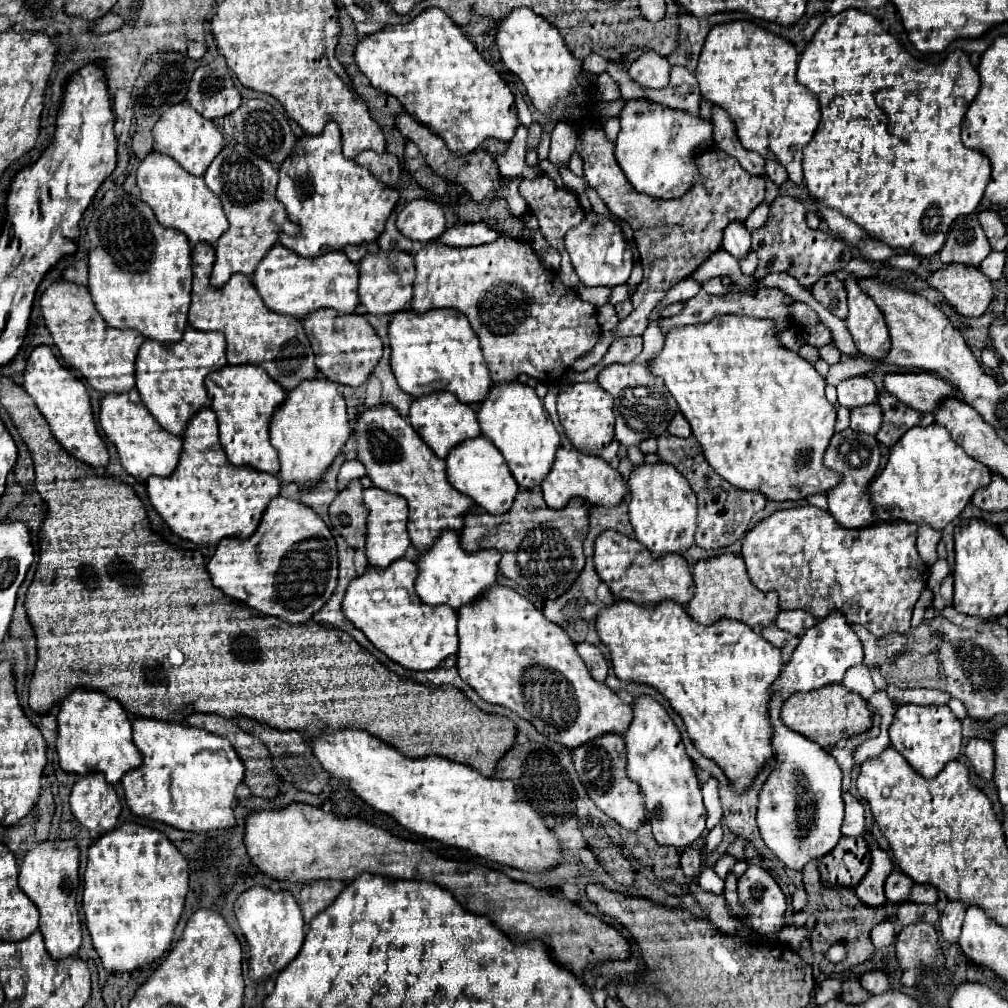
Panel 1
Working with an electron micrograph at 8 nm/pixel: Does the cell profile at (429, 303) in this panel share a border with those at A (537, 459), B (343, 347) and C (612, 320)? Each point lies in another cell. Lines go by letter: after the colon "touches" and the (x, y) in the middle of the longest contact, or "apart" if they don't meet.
A: touches (505, 382)
B: apart
C: touches (597, 321)

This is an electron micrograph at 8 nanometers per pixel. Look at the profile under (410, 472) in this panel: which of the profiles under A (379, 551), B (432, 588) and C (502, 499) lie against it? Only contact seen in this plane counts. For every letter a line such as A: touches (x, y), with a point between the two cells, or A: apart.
A: touches (407, 507)
B: touches (437, 538)
C: touches (455, 487)

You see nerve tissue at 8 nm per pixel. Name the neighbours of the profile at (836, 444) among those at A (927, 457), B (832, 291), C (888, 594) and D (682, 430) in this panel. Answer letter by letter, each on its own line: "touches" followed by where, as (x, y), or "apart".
A: touches (866, 492)
B: apart
C: touches (845, 526)
D: apart

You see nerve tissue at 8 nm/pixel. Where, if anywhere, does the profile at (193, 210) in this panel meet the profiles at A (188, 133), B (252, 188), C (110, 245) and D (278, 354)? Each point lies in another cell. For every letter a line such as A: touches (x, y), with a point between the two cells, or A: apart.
A: touches (177, 163)
B: touches (221, 204)
C: touches (161, 224)
D: touches (203, 242)

